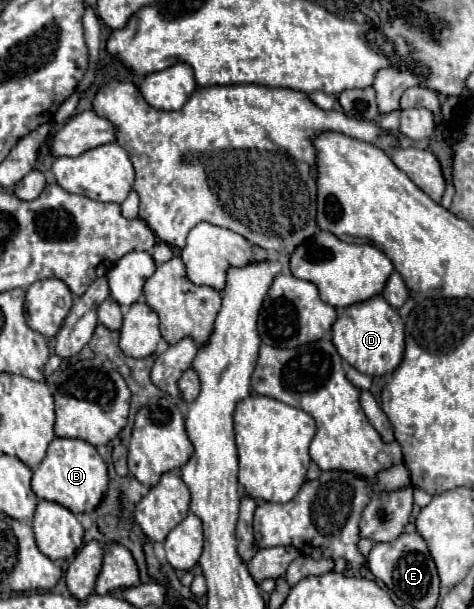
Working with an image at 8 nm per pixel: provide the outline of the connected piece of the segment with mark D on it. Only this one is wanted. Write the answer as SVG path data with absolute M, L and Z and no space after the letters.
M376 295L364 303L350 305L340 311L332 325L332 343L340 357L364 375L380 377L392 373L404 355L404 323L396 309L392 309L382 295Z

